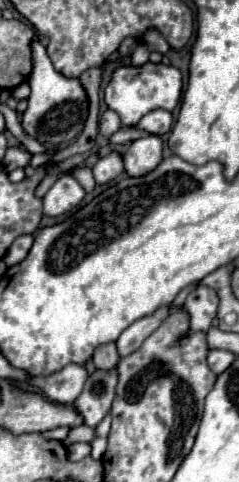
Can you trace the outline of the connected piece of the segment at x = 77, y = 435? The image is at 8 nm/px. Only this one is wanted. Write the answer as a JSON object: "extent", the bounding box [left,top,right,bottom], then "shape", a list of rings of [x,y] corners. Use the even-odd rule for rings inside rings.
{"extent":[65,426,95,446],"shape":[[[81,426],[81,428],[73,428],[69,432],[69,438],[65,440],[65,446],[71,446],[75,442],[91,442],[95,438],[95,428],[89,428],[89,426]]]}

